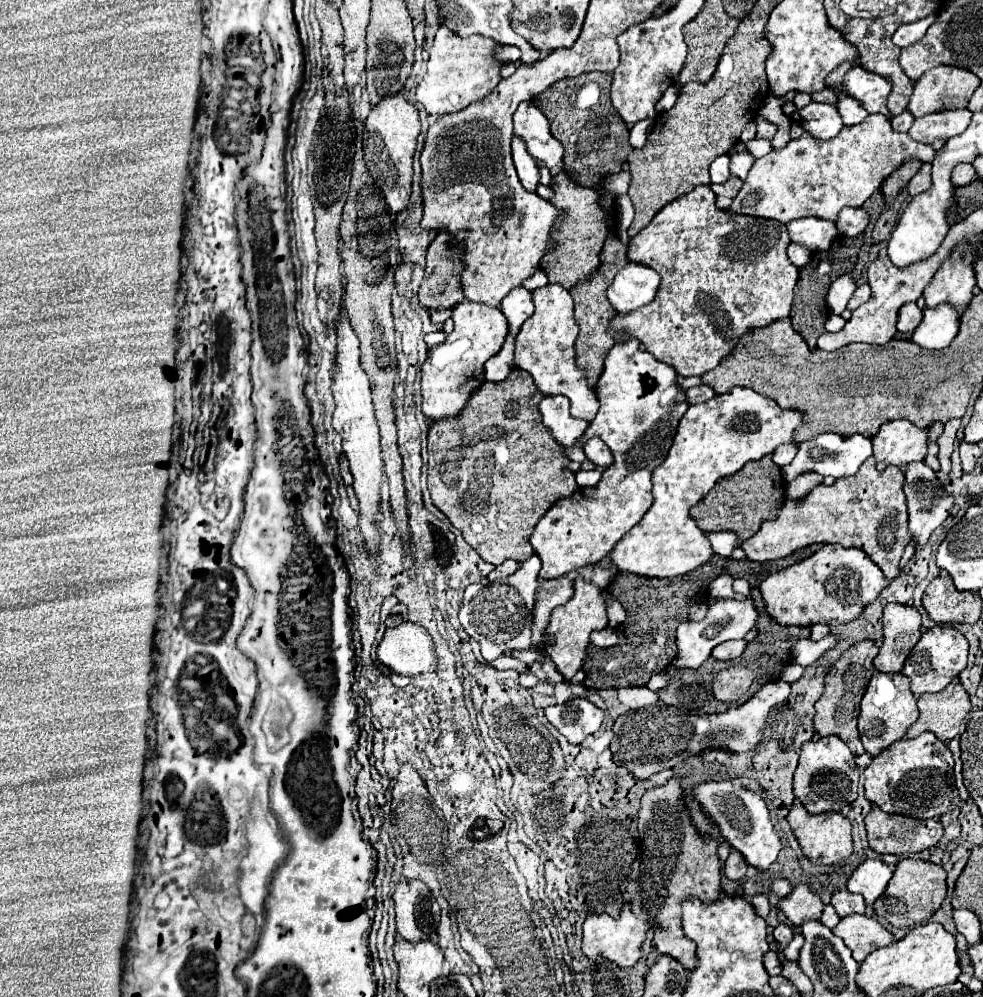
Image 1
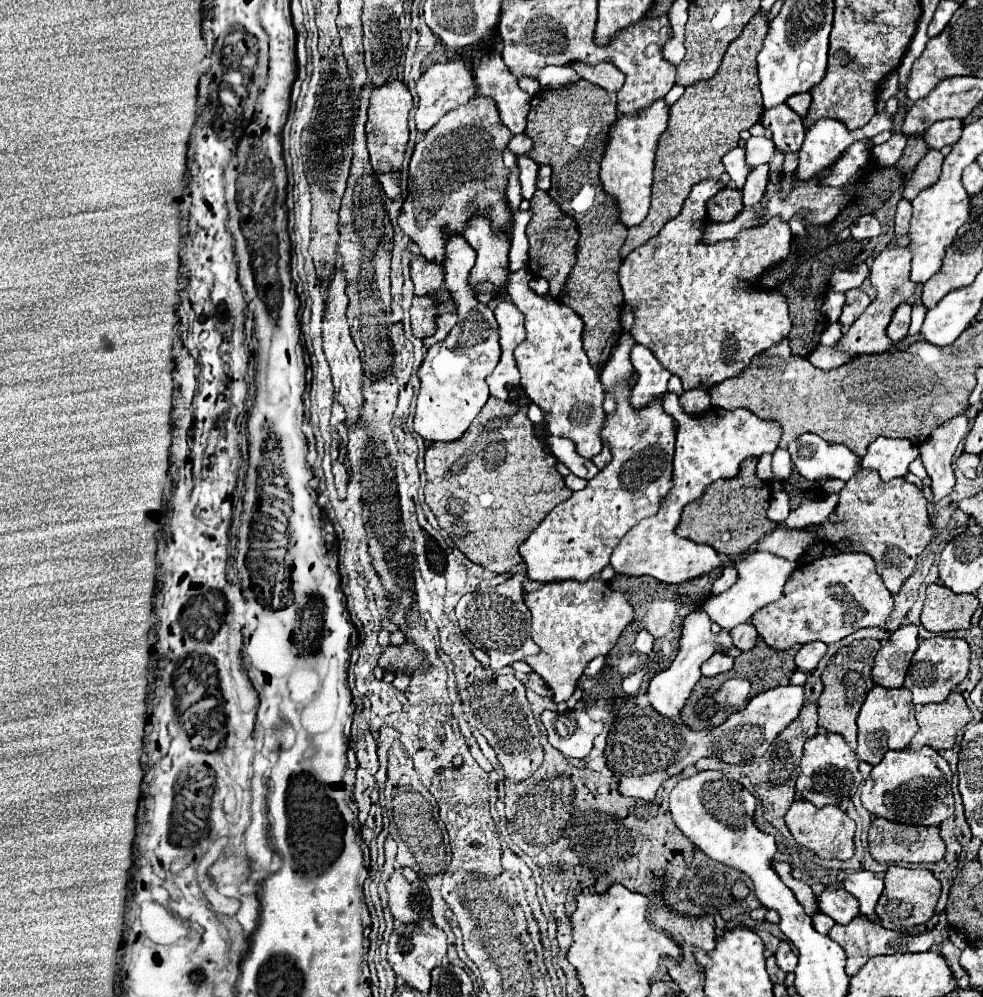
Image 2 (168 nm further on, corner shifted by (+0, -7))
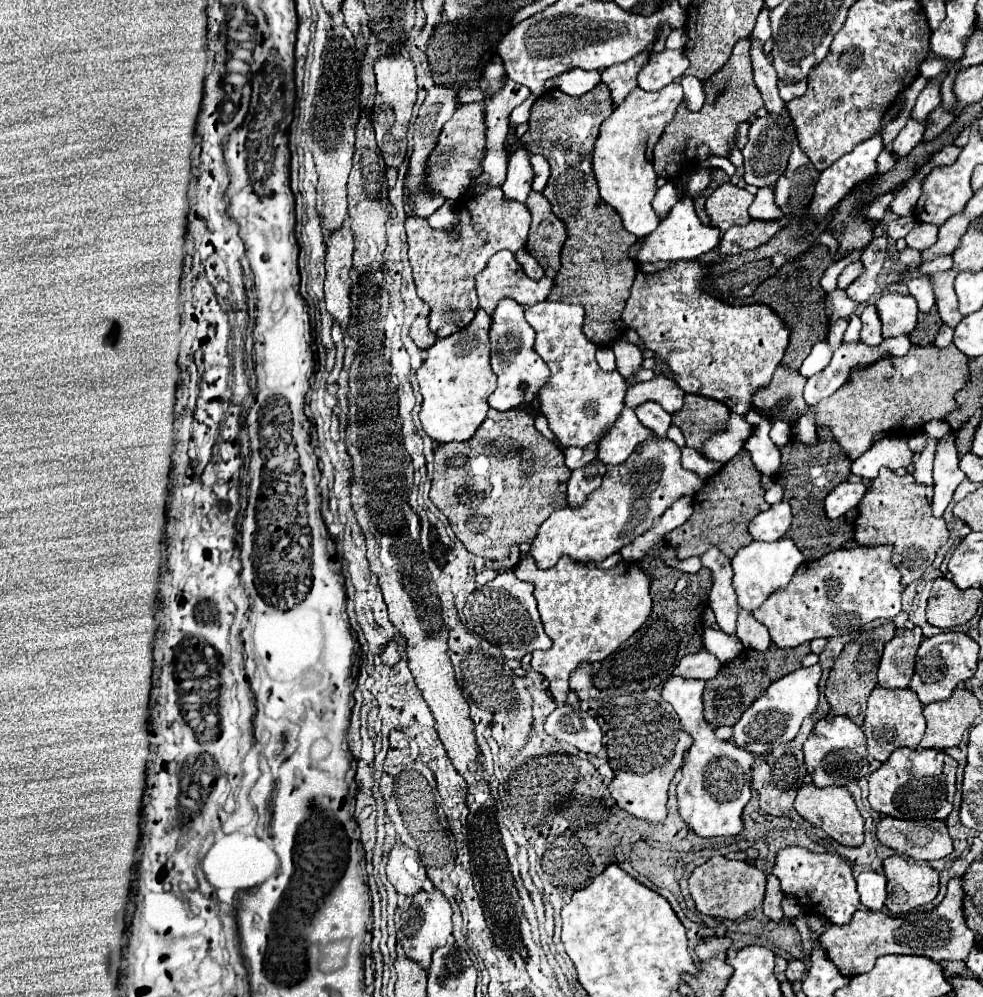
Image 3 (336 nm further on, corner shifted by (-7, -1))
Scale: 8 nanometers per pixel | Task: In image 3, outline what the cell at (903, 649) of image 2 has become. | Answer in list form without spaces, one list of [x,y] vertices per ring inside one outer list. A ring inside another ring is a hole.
[[[920,627],[898,629],[894,639],[884,647],[880,667],[878,667],[878,685],[888,689],[908,687],[914,673],[914,657],[922,643],[924,635]]]

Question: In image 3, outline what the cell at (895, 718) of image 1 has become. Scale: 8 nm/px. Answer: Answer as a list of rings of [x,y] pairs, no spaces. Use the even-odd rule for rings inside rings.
[[[876,687],[872,695],[868,697],[868,709],[866,709],[866,719],[862,725],[862,731],[866,735],[866,747],[868,753],[878,759],[886,761],[890,753],[898,747],[912,747],[916,749],[924,731],[926,731],[926,721],[922,715],[924,705],[916,697],[912,689],[884,689]]]

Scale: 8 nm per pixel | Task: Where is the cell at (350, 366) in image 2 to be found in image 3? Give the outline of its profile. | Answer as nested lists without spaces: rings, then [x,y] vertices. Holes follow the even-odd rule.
[[[348,223],[342,225],[342,229],[334,231],[328,239],[326,249],[326,311],[338,321],[342,333],[348,333],[350,323],[350,289],[352,289],[352,231]]]

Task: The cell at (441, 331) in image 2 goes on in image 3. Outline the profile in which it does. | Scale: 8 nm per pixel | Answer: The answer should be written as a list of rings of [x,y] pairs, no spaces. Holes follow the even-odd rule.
[[[500,187],[488,189],[484,195],[474,195],[470,189],[458,199],[460,225],[454,233],[438,231],[426,219],[410,215],[406,219],[408,257],[416,281],[418,297],[430,305],[430,331],[440,339],[466,327],[478,309],[474,277],[486,267],[486,261],[502,251],[518,251],[524,247],[530,229],[530,213],[524,203],[504,201]]]

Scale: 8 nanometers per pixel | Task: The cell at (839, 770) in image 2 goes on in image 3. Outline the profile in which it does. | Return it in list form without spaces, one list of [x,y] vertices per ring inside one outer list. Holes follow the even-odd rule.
[[[828,715],[816,723],[814,731],[804,743],[804,759],[806,769],[816,787],[830,787],[830,785],[844,787],[850,781],[860,781],[862,777],[868,775],[866,737],[852,719],[842,715]]]

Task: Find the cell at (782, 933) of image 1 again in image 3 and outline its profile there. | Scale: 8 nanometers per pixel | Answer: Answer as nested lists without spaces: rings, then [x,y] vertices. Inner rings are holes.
[[[790,959],[788,963],[788,969],[786,969],[786,977],[788,981],[800,981],[800,977],[806,973],[806,963],[800,961],[800,959]]]

